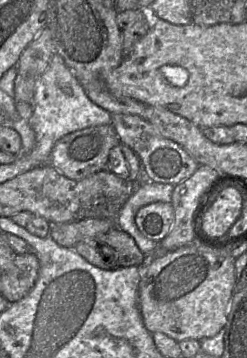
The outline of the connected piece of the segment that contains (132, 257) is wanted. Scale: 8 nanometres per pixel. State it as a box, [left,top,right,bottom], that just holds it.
[96,227,147,267]

